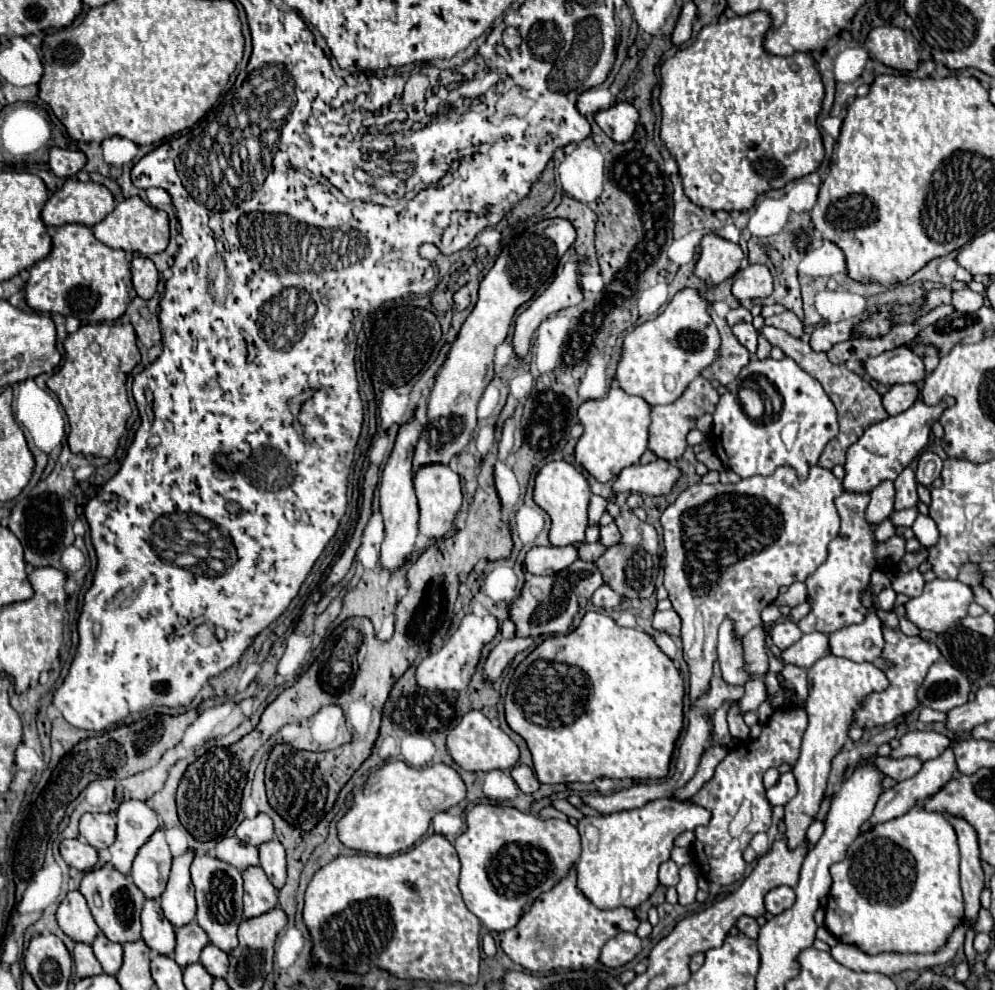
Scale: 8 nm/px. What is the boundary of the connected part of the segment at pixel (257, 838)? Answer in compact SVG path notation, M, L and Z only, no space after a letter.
M258 813L254 819L246 819L238 825L236 837L250 845L260 845L264 841L270 841L274 837L272 819L266 813Z

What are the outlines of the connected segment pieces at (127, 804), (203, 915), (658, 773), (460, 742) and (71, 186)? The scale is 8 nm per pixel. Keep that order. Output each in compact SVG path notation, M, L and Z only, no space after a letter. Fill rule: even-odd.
M138 799L122 801L116 815L118 815L116 841L108 847L108 851L112 855L112 865L122 873L130 873L136 851L160 827L160 821L156 811L148 807L148 803Z
M202 855L194 857L192 867L192 883L196 887L196 901L198 901L198 913L196 921L198 925L208 933L208 939L212 945L220 947L222 951L230 953L236 949L236 929L242 921L242 875L238 869L232 869L226 861L220 861L218 857Z
M588 611L580 619L578 627L566 635L554 635L544 639L514 671L512 681L508 685L508 693L504 697L506 703L506 721L512 731L516 731L530 747L532 757L534 757L534 769L536 777L540 783L592 783L594 779L600 777L610 777L610 779L664 779L668 773L674 741L680 735L682 729L682 697L684 697L684 681L678 673L678 669L672 665L672 661L658 649L654 639L646 635L642 629L626 629L618 627L608 615Z
M472 711L466 713L460 723L448 733L446 739L450 757L454 759L456 765L460 765L466 771L492 771L492 769L510 769L516 765L518 761L518 747L516 743L496 725L490 723L490 719L486 715L482 715L480 711Z
M66 179L42 209L42 221L46 227L60 227L66 223L80 223L94 227L116 207L112 193L94 181L80 183L78 179Z

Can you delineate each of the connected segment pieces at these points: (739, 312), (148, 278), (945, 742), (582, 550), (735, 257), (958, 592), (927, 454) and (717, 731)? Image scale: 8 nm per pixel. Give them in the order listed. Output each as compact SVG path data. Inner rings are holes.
M738 307L738 309L732 309L732 311L726 315L726 321L728 321L728 325L732 327L732 325L736 325L736 323L740 323L740 321L752 321L752 315L750 315L748 309Z
M134 257L132 259L132 285L140 299L150 299L156 293L158 285L158 271L148 257Z
M910 731L900 737L900 747L892 751L892 757L918 757L928 761L940 756L949 747L951 740L934 731Z
M586 543L586 545L578 547L578 559L596 561L604 551L606 551L606 547L602 547L602 543Z
M704 235L700 247L702 251L694 267L694 275L706 287L716 287L740 269L740 261L744 257L740 245L730 243L718 235Z
M934 579L924 585L920 597L910 599L906 609L906 619L912 621L920 631L944 633L950 625L964 619L968 605L972 603L972 589L960 581Z
M924 451L924 453L920 455L920 459L918 459L916 479L918 479L922 485L930 487L932 481L934 481L936 477L940 477L940 471L942 471L942 459L940 459L936 453L932 453L932 451Z
M733 701L725 702L714 714L714 745L722 745L722 747L728 747L732 736L730 735L728 723L727 723L727 711Z

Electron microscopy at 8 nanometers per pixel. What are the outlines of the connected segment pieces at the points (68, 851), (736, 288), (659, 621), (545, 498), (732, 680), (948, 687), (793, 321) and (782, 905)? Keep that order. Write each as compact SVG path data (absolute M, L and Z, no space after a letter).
M76 837L76 839L62 839L60 855L64 857L64 861L70 867L74 867L78 871L90 871L96 865L96 861L98 861L96 849L92 849L92 845L88 845L80 837Z
M748 265L746 269L740 269L734 277L732 295L742 299L756 299L756 297L768 297L772 293L772 275L768 267L764 265Z
M674 609L656 611L652 625L654 625L654 629L664 631L668 635L680 635L680 617L678 617L678 613Z
M550 461L546 463L534 481L534 501L538 507L542 507L550 519L550 531L548 531L548 541L554 547L566 547L576 541L584 539L586 531L586 511L588 511L588 499L590 499L590 487L584 475L570 463L566 461Z
M728 619L719 627L717 654L724 681L730 685L744 685L748 681L748 673L744 671L742 641L734 639L732 623Z
M934 663L918 689L918 701L936 711L950 711L968 701L970 683L964 673L950 663Z
M784 311L780 315L772 315L766 319L766 325L772 325L772 327L778 327L778 329L784 329L788 331L792 337L802 337L802 321L792 313L792 311Z
M776 887L770 893L766 893L766 897L764 897L766 911L772 913L772 915L780 915L786 909L790 909L792 901L796 901L796 895L794 895L792 887Z

